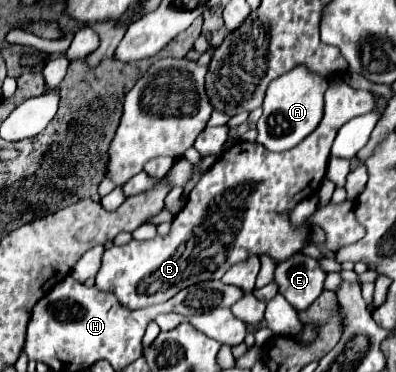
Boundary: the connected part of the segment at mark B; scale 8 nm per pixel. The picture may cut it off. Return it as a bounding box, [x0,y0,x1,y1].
[96,83,374,309]

